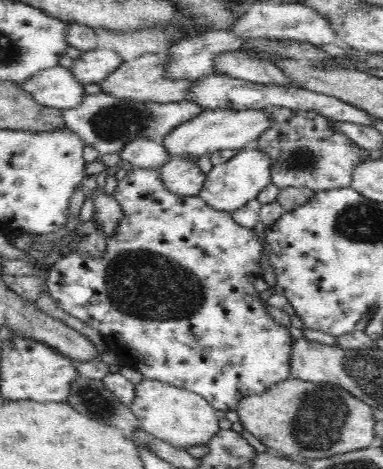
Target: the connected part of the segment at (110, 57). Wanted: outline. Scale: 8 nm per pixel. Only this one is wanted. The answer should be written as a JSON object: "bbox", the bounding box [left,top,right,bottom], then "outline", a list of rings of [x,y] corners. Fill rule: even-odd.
{"bbox":[71,48,123,85],"outline":[[[99,48],[82,53],[74,60],[71,71],[83,85],[99,84],[109,74],[113,74],[123,62],[123,57],[119,57],[119,53]]]}

